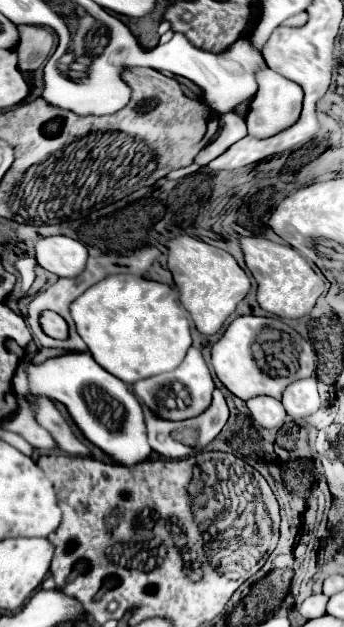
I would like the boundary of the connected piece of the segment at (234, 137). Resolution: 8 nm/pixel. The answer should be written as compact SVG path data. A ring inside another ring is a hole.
M227 112L225 116L219 118L219 130L213 136L213 140L197 154L195 162L199 166L207 166L211 160L215 160L217 156L221 156L221 152L225 152L225 148L233 146L237 140L247 136L247 126L245 120L241 116L237 116L235 112Z

